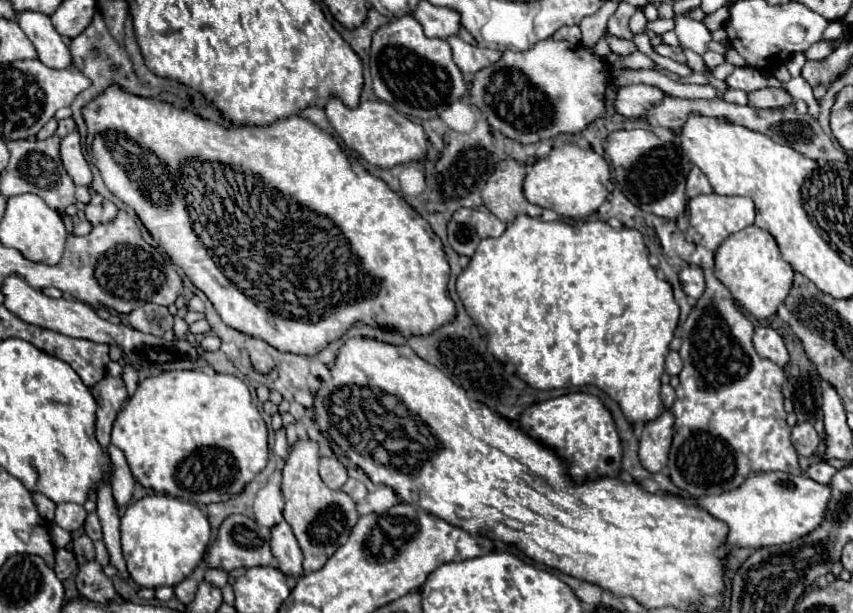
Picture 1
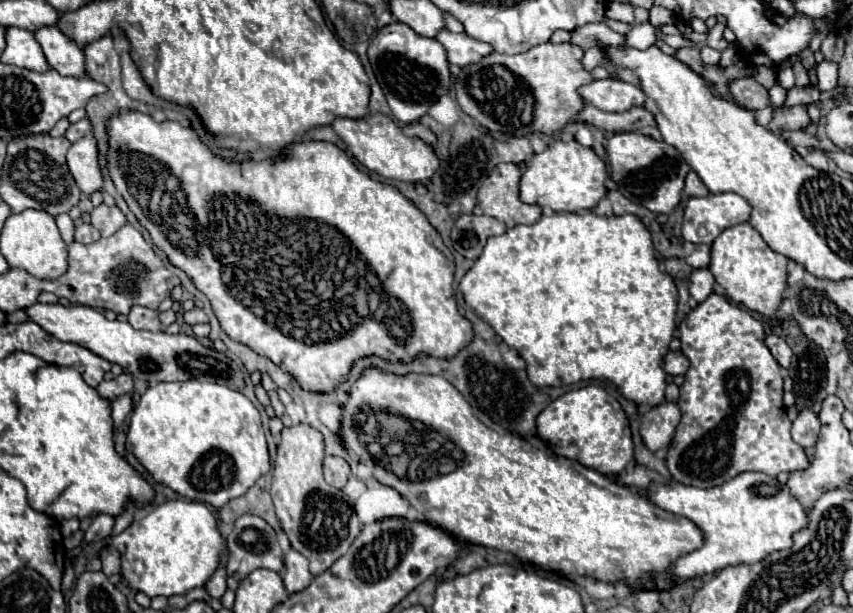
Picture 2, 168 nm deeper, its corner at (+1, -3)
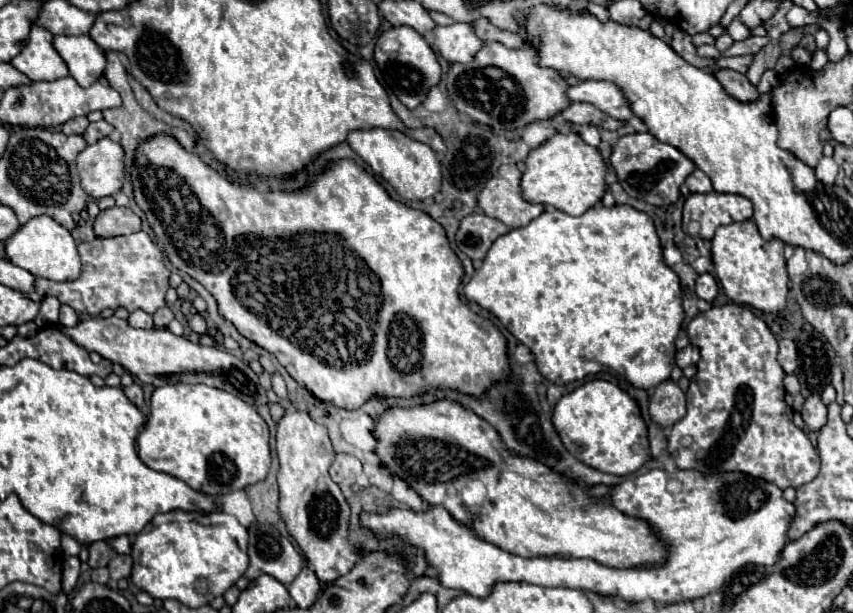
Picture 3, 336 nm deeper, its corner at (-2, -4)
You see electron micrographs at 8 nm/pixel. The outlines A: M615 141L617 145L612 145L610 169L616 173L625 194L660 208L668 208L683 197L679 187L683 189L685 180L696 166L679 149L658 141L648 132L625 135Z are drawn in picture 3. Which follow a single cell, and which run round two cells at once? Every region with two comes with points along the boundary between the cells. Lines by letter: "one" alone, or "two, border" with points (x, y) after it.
A: one

